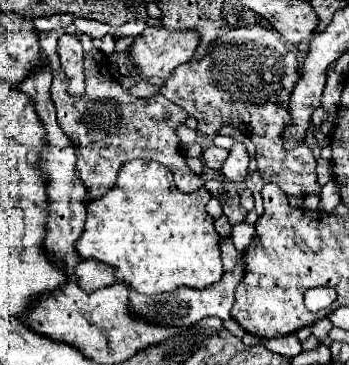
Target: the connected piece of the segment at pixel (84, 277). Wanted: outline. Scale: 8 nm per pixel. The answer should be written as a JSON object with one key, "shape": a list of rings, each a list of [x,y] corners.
{"shape":[[[82,260],[82,262],[78,262],[76,268],[74,268],[74,274],[78,278],[78,284],[86,292],[104,288],[104,286],[110,286],[112,282],[116,282],[110,266],[98,264],[94,260]]]}

